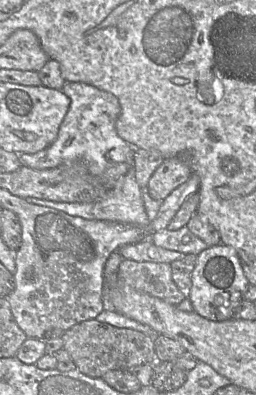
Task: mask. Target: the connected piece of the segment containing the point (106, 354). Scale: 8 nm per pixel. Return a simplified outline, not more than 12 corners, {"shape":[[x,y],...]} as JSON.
{"shape":[[97,319],[62,334],[82,374],[155,364],[153,340]]}

